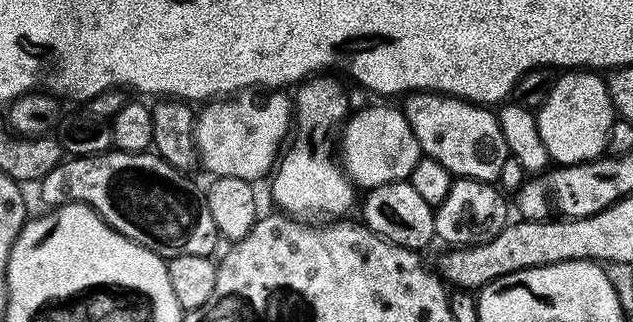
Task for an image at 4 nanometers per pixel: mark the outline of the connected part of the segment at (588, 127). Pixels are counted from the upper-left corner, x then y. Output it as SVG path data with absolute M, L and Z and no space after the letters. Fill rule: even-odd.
M574 68L562 72L554 79L548 100L538 111L540 140L555 163L574 166L577 162L591 162L607 149L609 130L616 119L610 103L606 78L601 73L586 68Z

